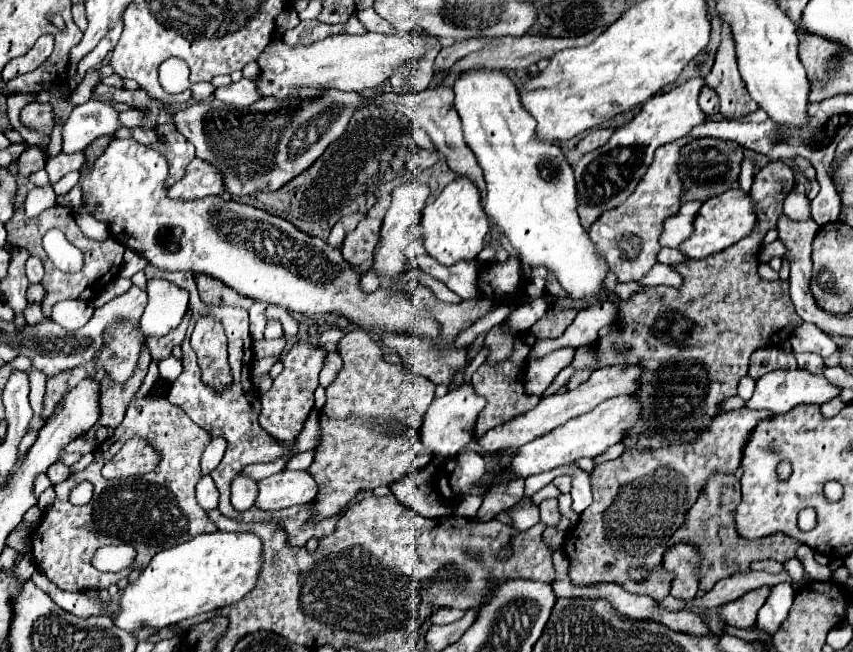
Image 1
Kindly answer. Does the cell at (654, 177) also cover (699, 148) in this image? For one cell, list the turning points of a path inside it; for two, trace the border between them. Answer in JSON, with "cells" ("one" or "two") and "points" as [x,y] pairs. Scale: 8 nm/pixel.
{"cells":"two","points":[[683,202],[686,188],[679,174],[679,162],[682,148],[689,143],[689,140]]}

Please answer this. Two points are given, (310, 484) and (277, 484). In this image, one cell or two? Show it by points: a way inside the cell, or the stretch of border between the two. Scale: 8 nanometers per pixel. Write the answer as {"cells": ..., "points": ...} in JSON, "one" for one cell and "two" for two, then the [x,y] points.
{"cells":"one","points":[[294,487]]}

